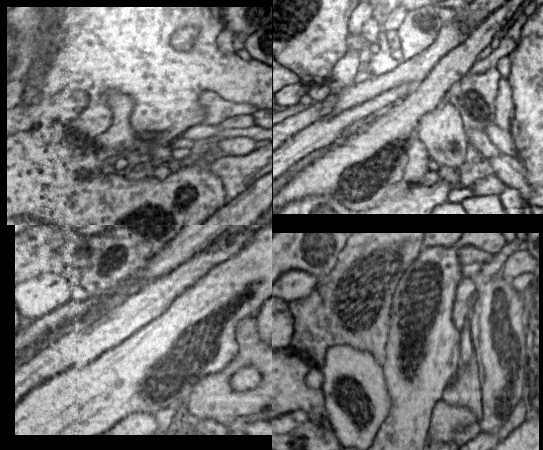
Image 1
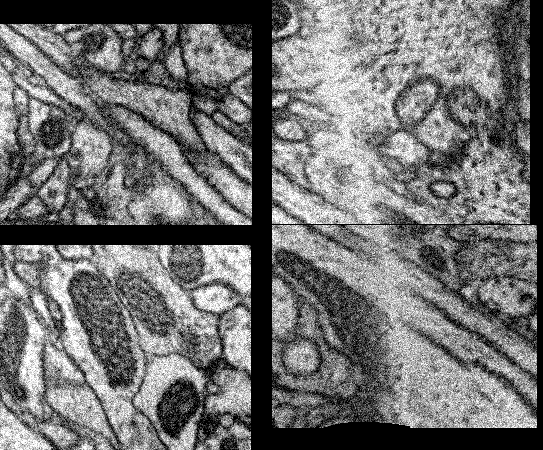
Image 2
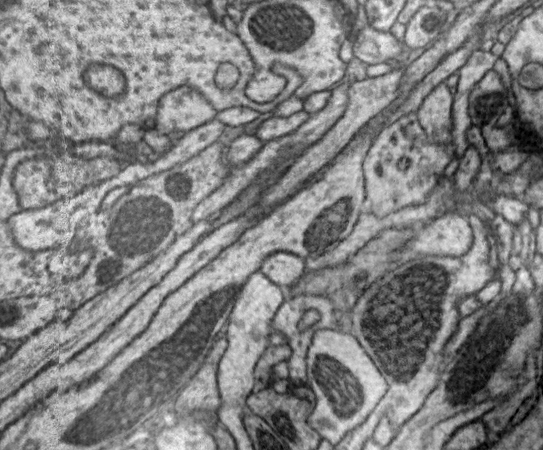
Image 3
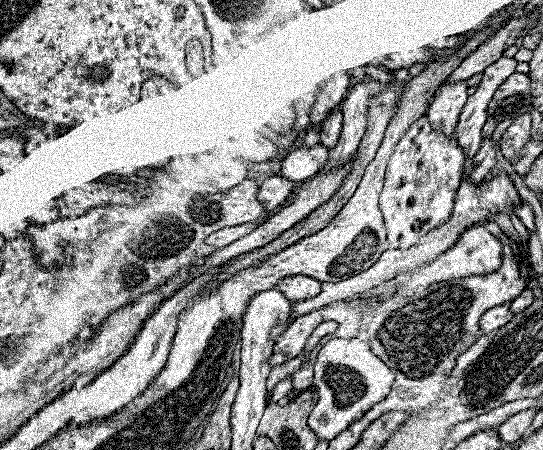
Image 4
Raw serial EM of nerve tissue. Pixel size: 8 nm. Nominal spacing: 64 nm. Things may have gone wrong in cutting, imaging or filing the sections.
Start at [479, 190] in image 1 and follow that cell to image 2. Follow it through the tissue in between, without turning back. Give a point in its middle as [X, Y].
[32, 209]

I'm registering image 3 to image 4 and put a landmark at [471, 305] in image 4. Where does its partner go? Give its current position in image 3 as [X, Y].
[441, 289]

